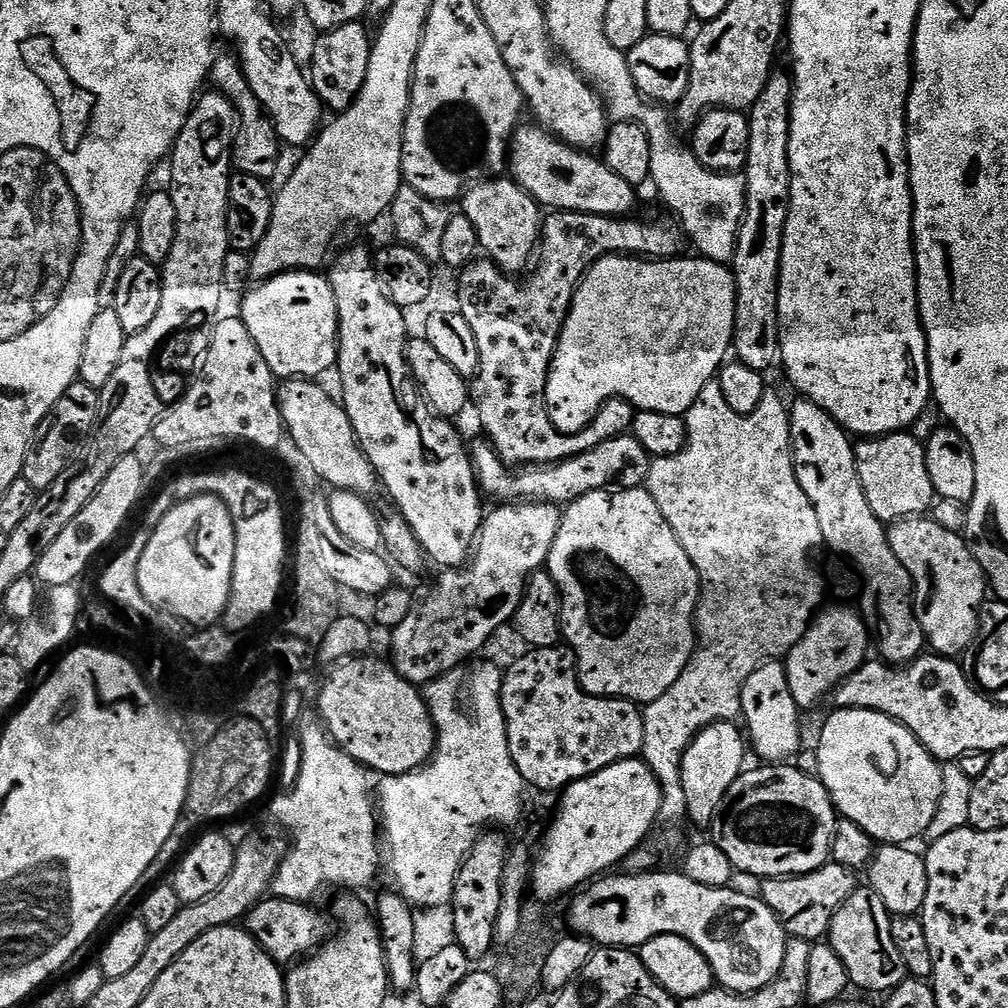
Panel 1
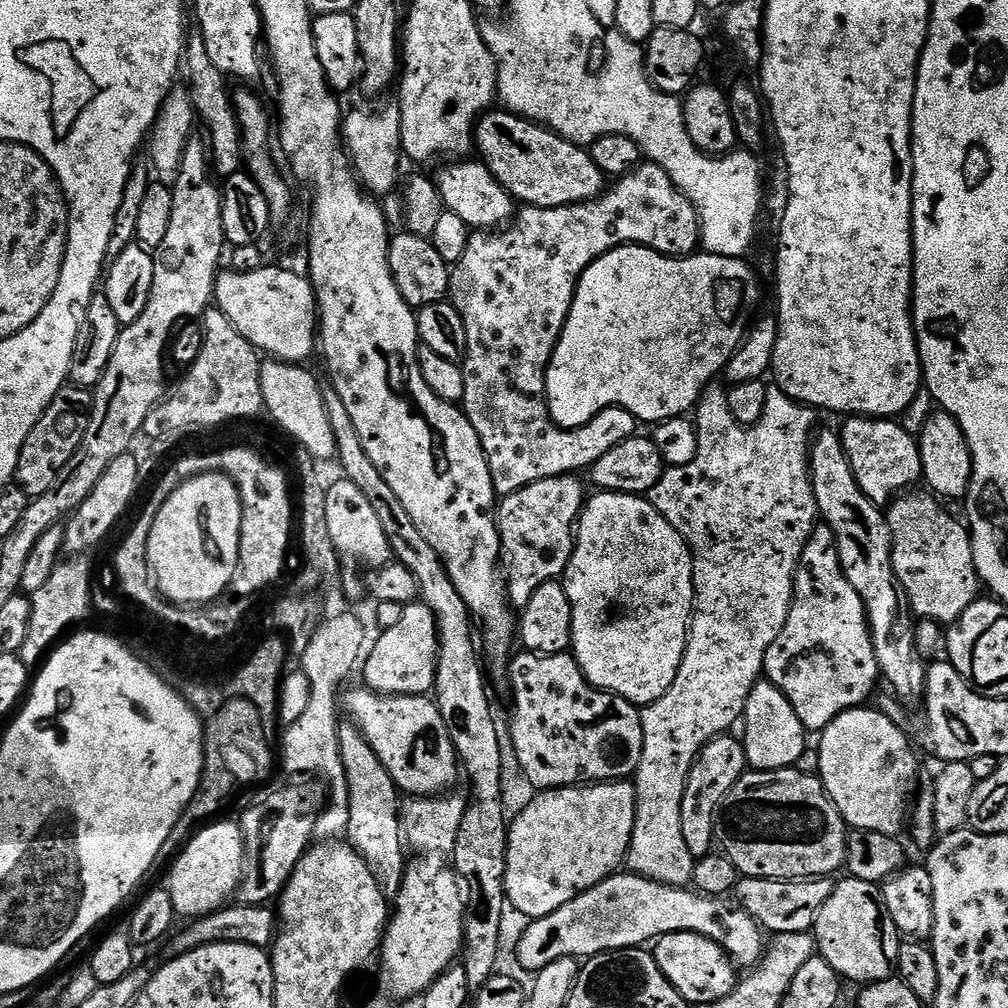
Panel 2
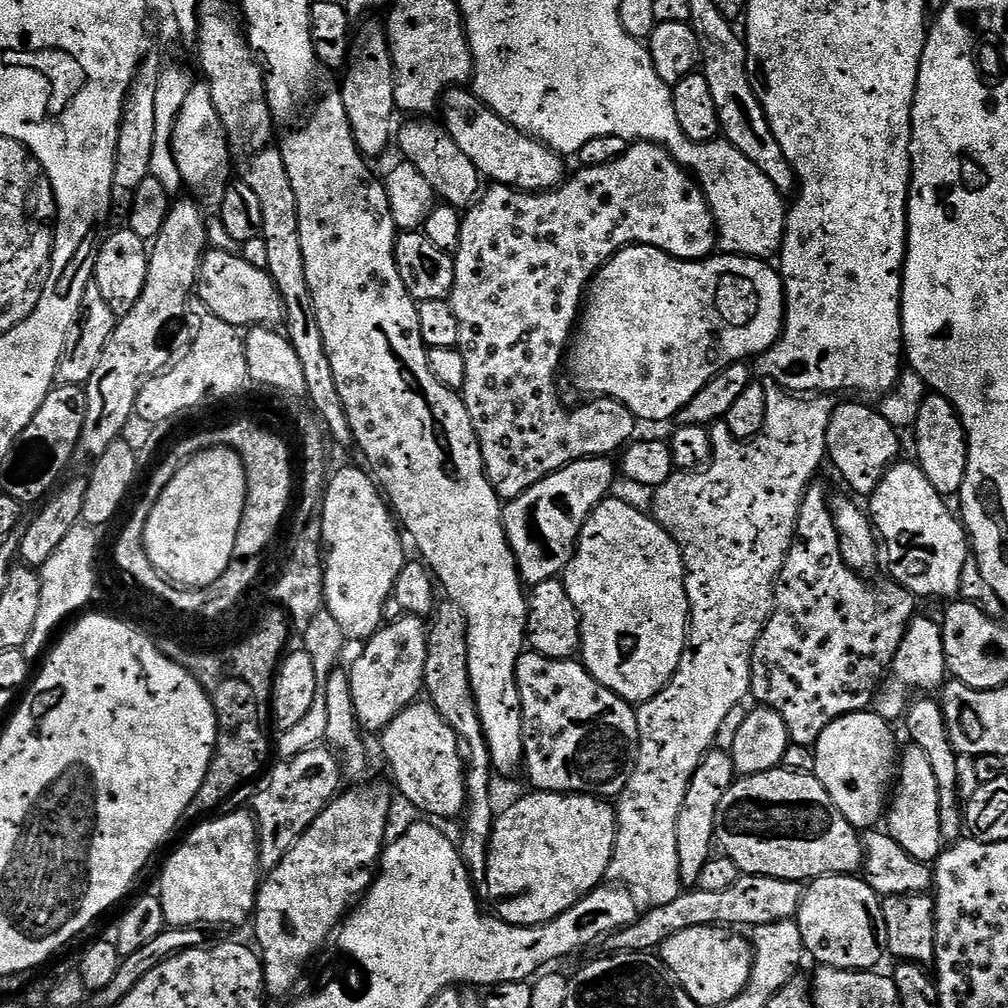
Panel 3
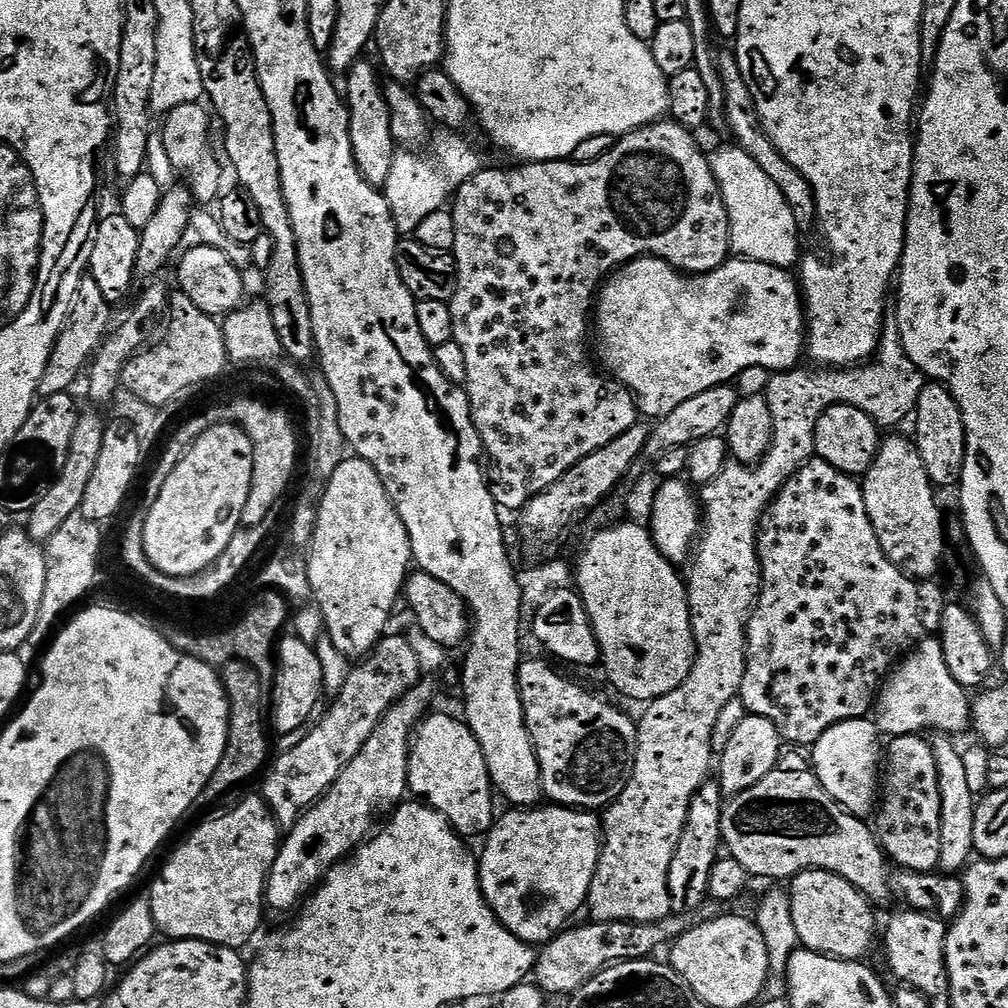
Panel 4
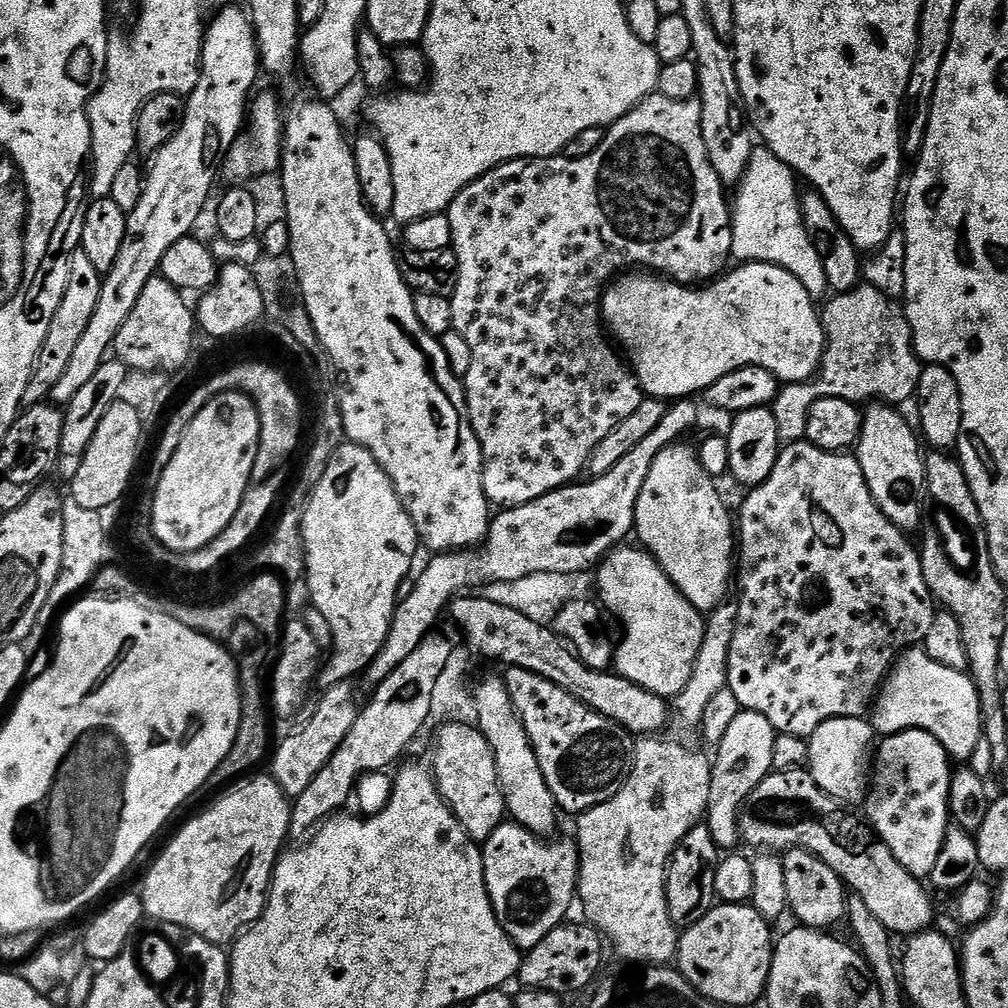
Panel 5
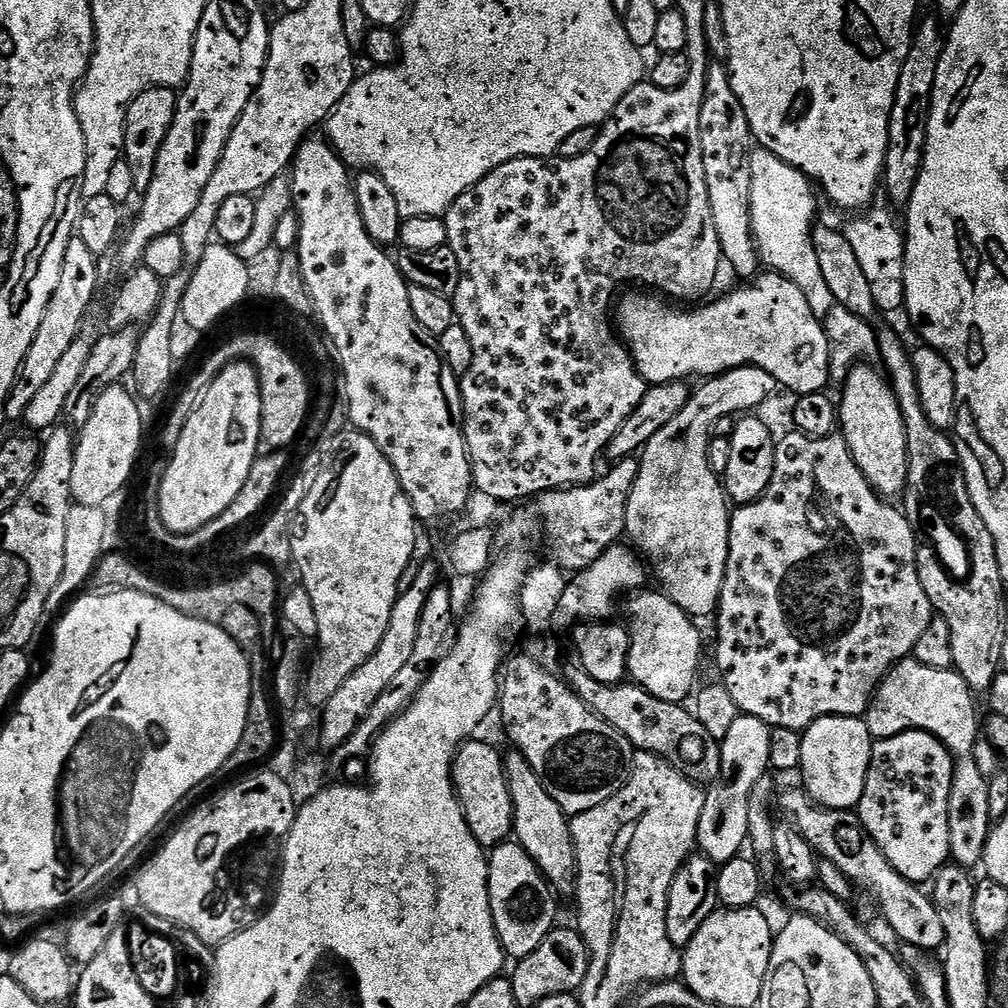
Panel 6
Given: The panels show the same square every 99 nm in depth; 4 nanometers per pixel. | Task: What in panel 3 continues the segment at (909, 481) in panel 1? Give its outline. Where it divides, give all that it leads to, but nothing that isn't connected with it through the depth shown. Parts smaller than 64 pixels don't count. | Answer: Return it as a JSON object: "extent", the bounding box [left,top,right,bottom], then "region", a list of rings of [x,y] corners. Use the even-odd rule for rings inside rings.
{"extent":[826,404,901,497],"region":[[[839,404],[832,410],[830,426],[826,430],[827,459],[832,460],[840,476],[857,492],[857,497],[871,497],[872,491],[882,482],[888,469],[897,463],[901,433],[886,422],[883,411],[867,408],[864,404]]]}

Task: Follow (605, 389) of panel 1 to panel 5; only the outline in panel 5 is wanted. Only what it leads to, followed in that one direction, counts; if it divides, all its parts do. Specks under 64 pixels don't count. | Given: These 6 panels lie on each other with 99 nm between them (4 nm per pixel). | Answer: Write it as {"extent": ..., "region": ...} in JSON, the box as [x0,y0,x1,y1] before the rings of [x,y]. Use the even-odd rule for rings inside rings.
{"extent":[602,262,826,402],"region":[[[744,262],[736,267],[740,267],[740,268],[734,269],[735,267],[733,267],[731,271],[729,271],[727,274],[721,275],[719,278],[711,282],[705,283],[703,286],[685,286],[685,285],[676,283],[676,281],[674,280],[667,279],[663,275],[660,275],[660,274],[640,274],[644,276],[628,276],[632,274],[624,274],[624,275],[621,275],[619,278],[613,279],[611,283],[609,283],[607,287],[605,287],[604,295],[602,297],[603,323],[606,325],[607,331],[611,333],[611,335],[612,335],[612,332],[614,335],[616,335],[617,341],[615,340],[615,343],[619,345],[621,349],[623,349],[622,347],[624,347],[625,350],[628,351],[629,357],[627,356],[627,359],[630,361],[630,367],[636,379],[640,381],[641,389],[643,389],[643,391],[647,393],[649,397],[655,398],[657,400],[663,400],[665,402],[675,402],[675,401],[682,400],[685,398],[692,398],[697,395],[695,392],[698,392],[698,394],[703,393],[705,389],[708,389],[709,387],[711,387],[712,384],[718,382],[720,378],[725,378],[726,374],[730,374],[732,371],[736,371],[742,367],[761,367],[762,370],[768,371],[772,376],[776,378],[777,381],[783,382],[784,384],[805,383],[813,379],[816,373],[820,371],[820,364],[821,362],[824,361],[824,346],[826,343],[826,333],[824,331],[824,325],[822,323],[821,313],[818,311],[818,308],[815,308],[815,306],[812,305],[812,304],[815,304],[814,297],[811,296],[810,293],[808,293],[808,291],[806,290],[806,286],[802,286],[802,282],[798,282],[798,278],[794,278],[794,274],[790,274],[789,272],[786,271],[786,269],[779,268],[778,266],[774,266],[773,264],[758,264],[755,262]]]}

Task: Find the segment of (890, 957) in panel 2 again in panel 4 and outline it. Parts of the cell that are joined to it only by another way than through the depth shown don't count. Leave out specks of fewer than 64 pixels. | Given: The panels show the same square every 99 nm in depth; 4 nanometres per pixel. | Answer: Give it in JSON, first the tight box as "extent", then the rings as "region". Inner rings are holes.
{"extent":[790,868,878,961],"region":[[[807,868],[791,877],[791,884],[790,910],[794,914],[794,930],[798,930],[800,944],[824,956],[863,961],[872,943],[878,940],[876,916],[872,913],[873,901],[846,882],[846,878],[821,868]]]}

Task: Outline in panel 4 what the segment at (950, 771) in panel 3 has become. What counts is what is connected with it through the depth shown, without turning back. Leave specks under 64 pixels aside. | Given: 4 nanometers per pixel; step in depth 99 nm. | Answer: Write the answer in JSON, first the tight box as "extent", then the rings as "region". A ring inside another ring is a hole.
{"extent":[931,731,978,874],"region":[[[937,731],[931,737],[932,753],[938,766],[938,790],[942,798],[940,815],[940,833],[938,834],[938,868],[944,874],[960,874],[972,863],[976,847],[974,846],[974,814],[978,803],[972,797],[972,780],[968,777],[969,761],[964,759],[963,751],[951,735]]]}

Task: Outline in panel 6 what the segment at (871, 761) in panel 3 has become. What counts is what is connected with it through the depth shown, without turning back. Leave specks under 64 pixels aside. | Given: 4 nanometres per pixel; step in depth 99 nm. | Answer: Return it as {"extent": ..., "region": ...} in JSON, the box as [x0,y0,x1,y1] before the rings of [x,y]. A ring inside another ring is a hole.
{"extent":[798,716,874,810],"region":[[[823,716],[802,732],[802,762],[798,769],[804,775],[802,787],[822,808],[852,810],[862,798],[874,739],[865,721],[858,716]]]}

